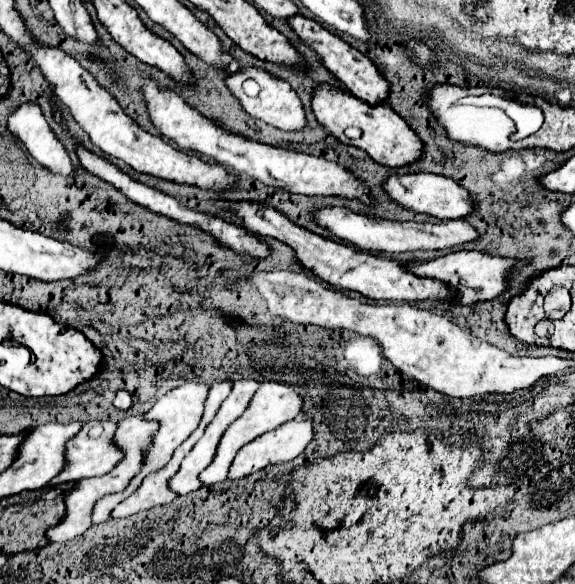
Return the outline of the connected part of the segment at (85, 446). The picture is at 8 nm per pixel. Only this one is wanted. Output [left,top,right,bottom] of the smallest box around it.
[50,422,120,486]

